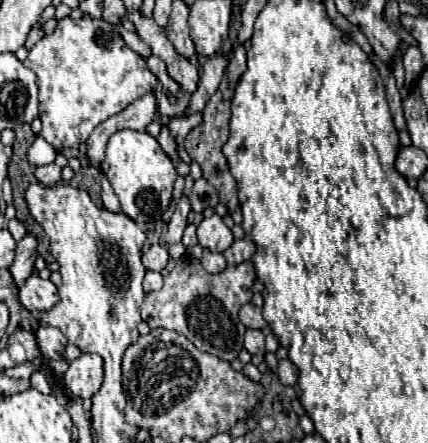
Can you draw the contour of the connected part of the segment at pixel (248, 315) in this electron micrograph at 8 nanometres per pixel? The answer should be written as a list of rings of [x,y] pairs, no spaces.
[[[244,304],[240,308],[240,322],[246,326],[246,328],[266,328],[266,320],[262,316],[262,310],[254,304]]]

